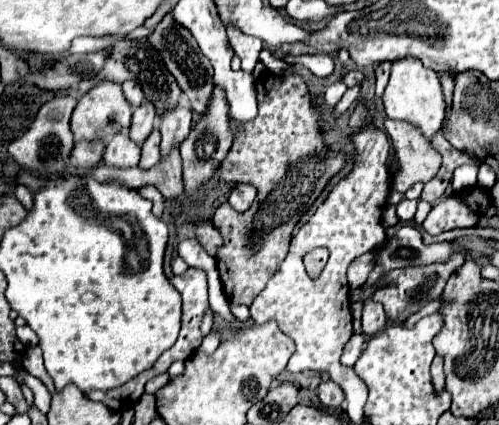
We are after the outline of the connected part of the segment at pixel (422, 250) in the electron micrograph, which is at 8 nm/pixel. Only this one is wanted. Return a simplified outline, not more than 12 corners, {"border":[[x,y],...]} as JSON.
{"border":[[415,225],[393,231],[369,273],[373,285],[381,273],[447,261],[453,243],[427,245]]}

